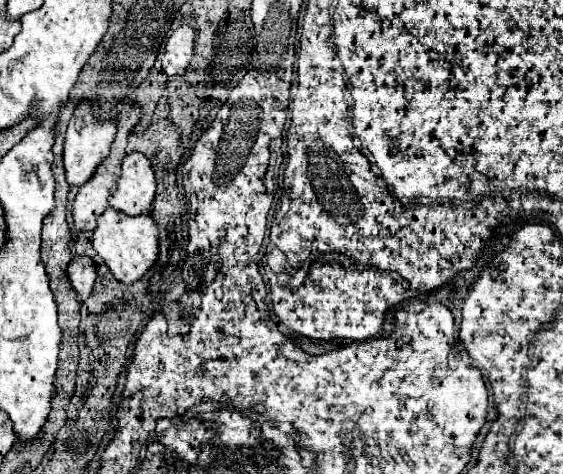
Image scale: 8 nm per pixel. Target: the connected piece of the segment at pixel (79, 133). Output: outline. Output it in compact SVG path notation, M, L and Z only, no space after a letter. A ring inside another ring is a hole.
M87 101L79 103L79 107L73 113L73 119L67 127L67 133L65 133L63 161L65 161L65 175L67 175L65 179L69 185L81 187L93 177L93 171L97 171L101 159L105 159L109 155L113 137L115 137L115 121L101 123L91 115L91 105Z

